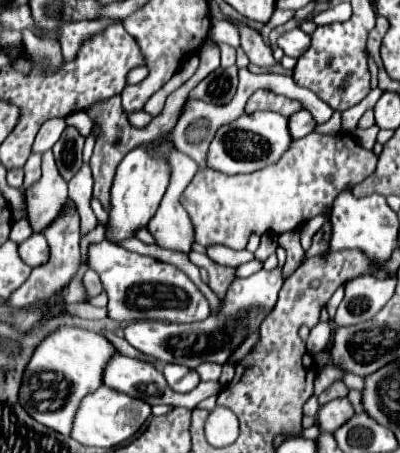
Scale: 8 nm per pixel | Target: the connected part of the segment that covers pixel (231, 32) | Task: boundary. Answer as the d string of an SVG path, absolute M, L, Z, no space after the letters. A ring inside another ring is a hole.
M212 20L212 28L210 28L210 38L214 42L226 42L234 48L238 48L240 44L240 36L236 32L236 28L228 22L218 22L218 20Z

